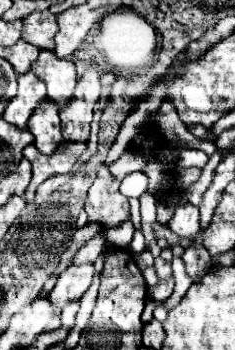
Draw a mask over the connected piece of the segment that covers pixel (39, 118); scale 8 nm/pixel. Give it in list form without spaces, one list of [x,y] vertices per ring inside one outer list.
[[[43,100],[33,116],[29,118],[27,128],[35,136],[35,148],[41,154],[53,154],[57,146],[63,142],[61,136],[61,120],[59,120],[59,106],[51,100]]]

